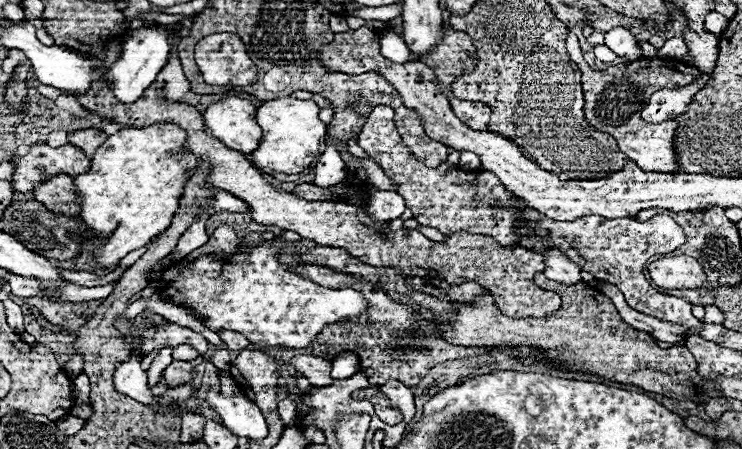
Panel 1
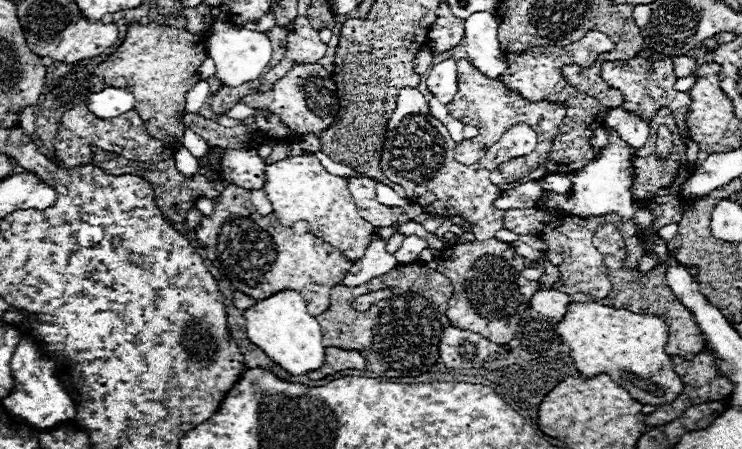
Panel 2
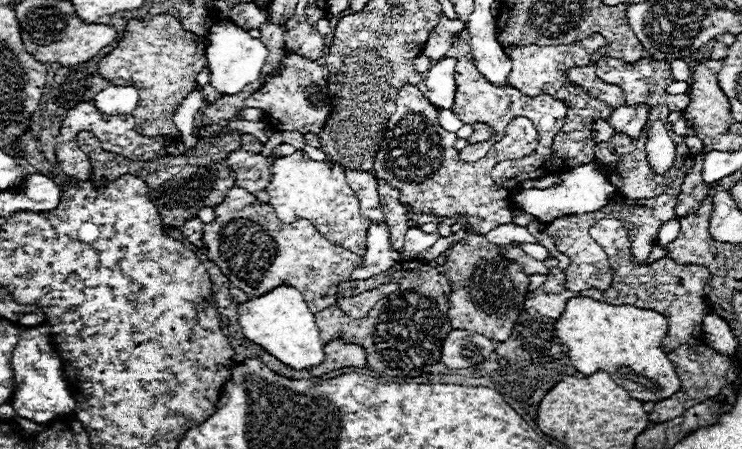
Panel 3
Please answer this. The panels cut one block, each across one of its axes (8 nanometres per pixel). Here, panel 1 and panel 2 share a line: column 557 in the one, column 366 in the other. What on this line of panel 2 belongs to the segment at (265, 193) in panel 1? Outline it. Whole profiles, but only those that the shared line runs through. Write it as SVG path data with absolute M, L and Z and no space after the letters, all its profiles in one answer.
M384 288L384 290L376 290L376 292L372 292L372 294L364 294L364 296L360 296L360 298L356 298L356 300L352 302L352 308L356 308L358 312L364 312L364 310L368 310L372 304L380 302L382 298L388 298L390 294L392 294L392 288Z

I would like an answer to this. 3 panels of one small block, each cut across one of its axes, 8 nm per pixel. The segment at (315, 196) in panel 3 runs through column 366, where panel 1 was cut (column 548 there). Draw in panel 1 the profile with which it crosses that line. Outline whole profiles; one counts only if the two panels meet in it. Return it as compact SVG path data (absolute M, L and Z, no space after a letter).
M542 216L542 228L548 232L550 242L562 250L570 260L580 264L582 270L592 274L596 280L610 282L618 286L634 310L640 310L642 314L668 320L668 322L678 322L690 328L700 328L700 320L696 320L690 312L692 304L684 298L676 296L666 296L648 284L644 278L644 262L656 254L666 254L676 250L680 244L684 244L684 234L682 228L670 218L670 216L656 216L648 222L638 222L636 218L616 218L616 220L606 220L602 216L582 216L576 218L574 222L556 222Z

